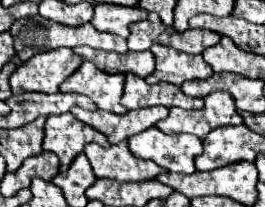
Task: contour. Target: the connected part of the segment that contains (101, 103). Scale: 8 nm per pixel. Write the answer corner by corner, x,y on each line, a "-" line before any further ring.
84,61
62,85
62,93
82,93
90,97
98,109
112,111
112,113
126,113
128,109
120,103
124,89
124,75
116,73
102,73
98,67
94,67
90,61

